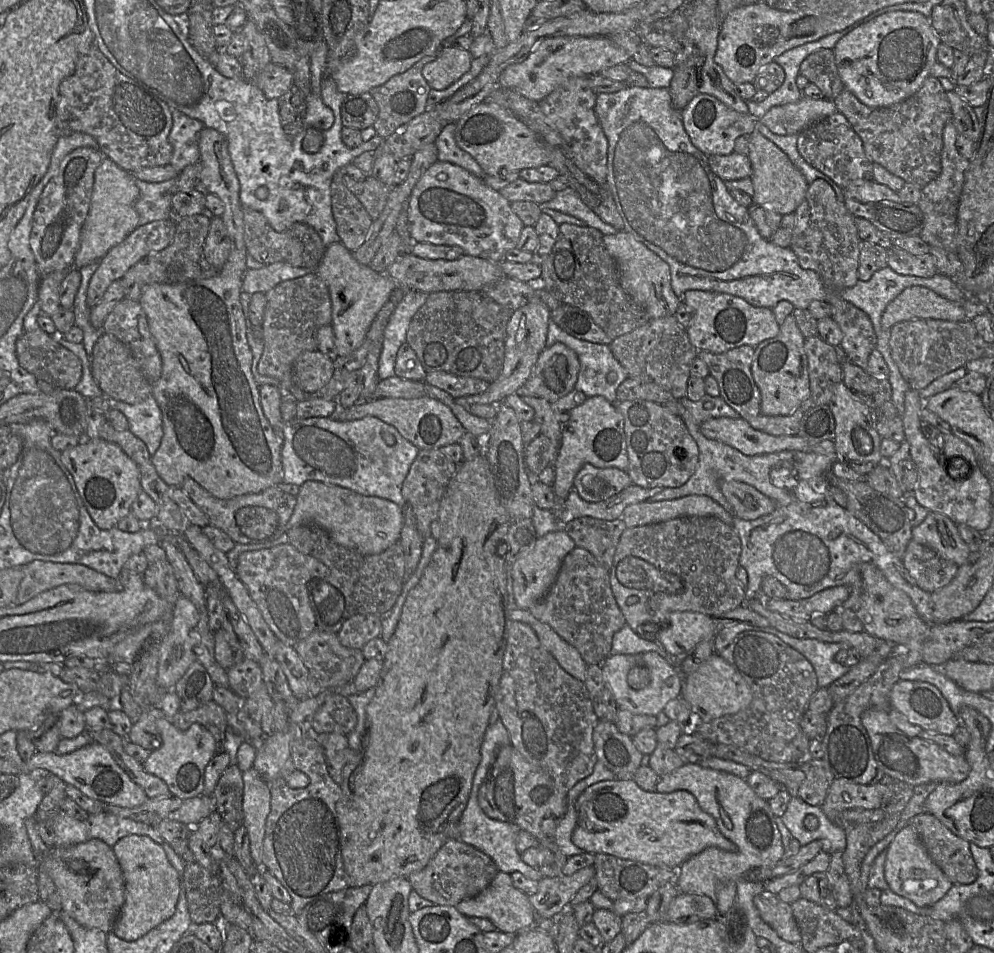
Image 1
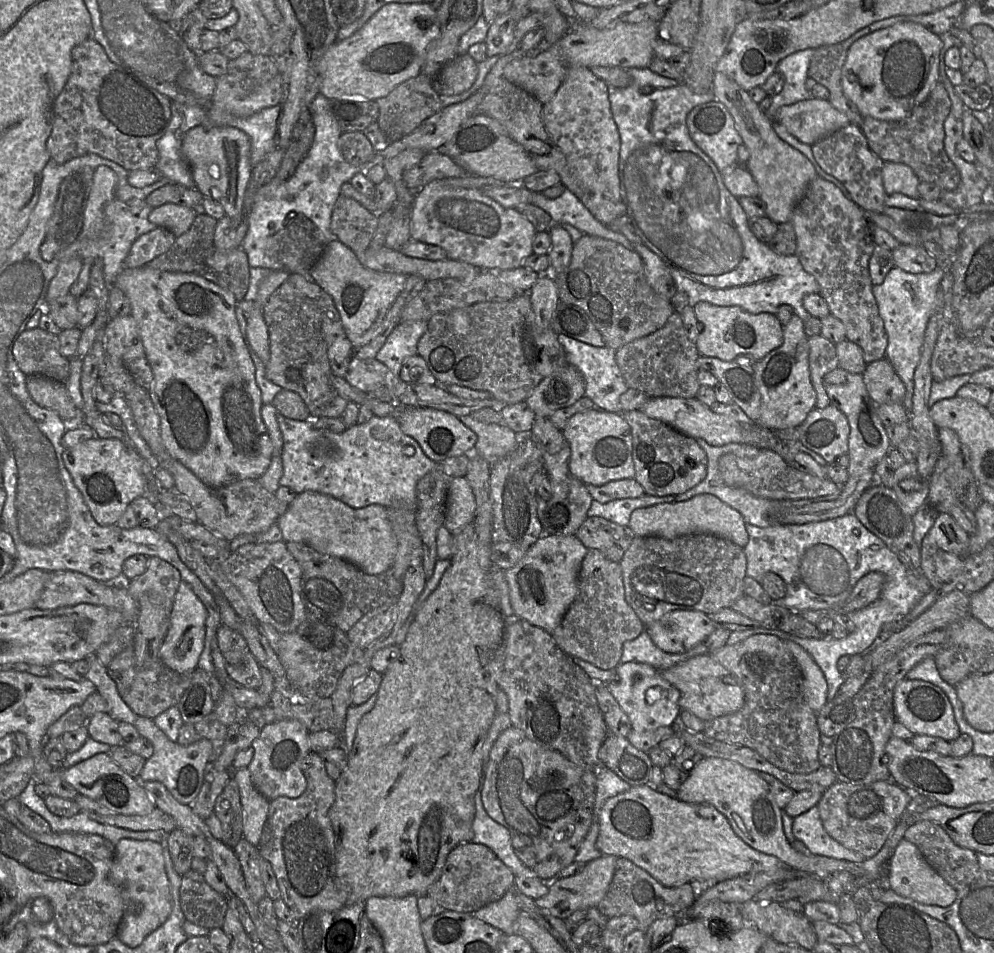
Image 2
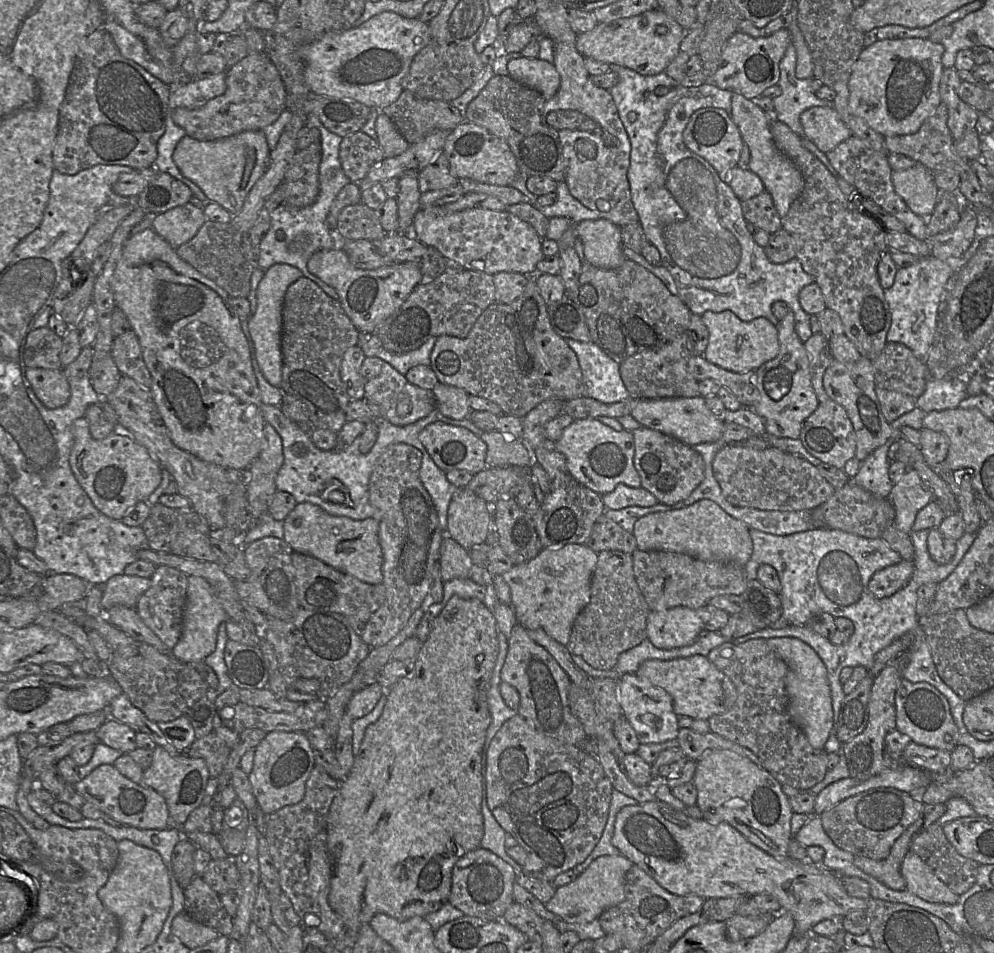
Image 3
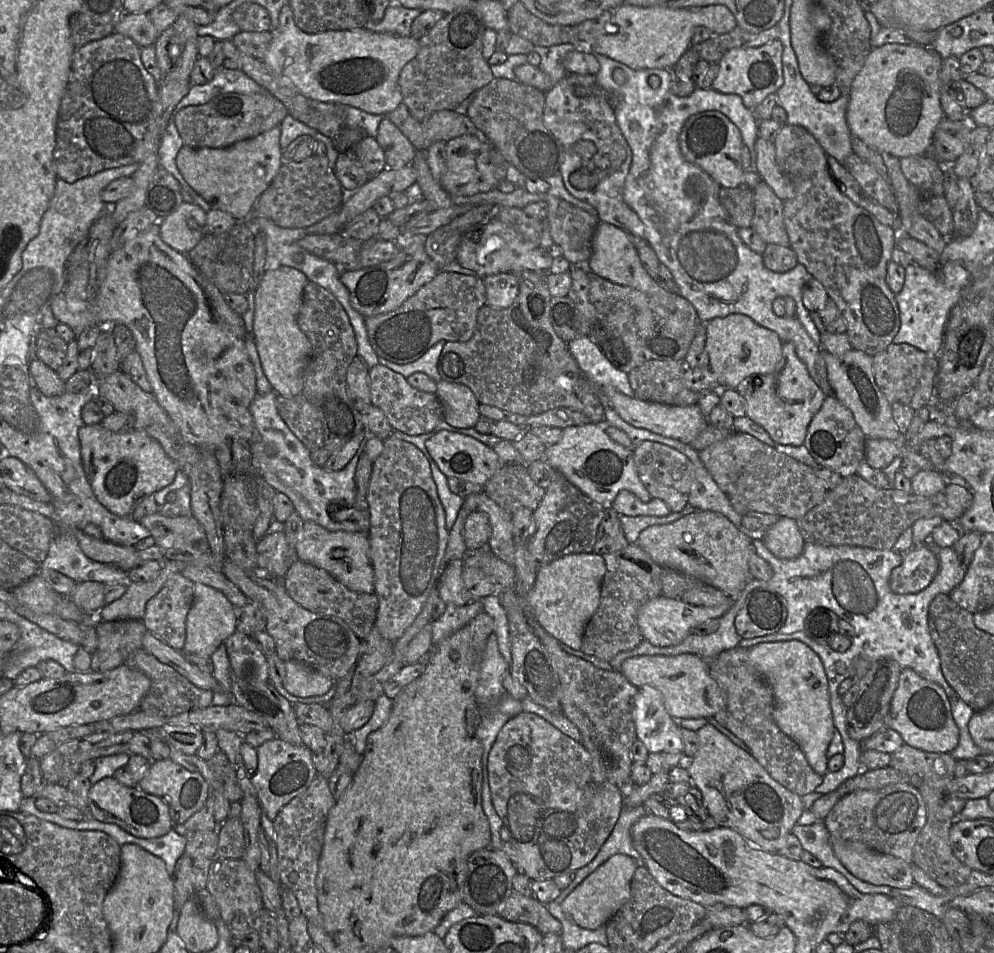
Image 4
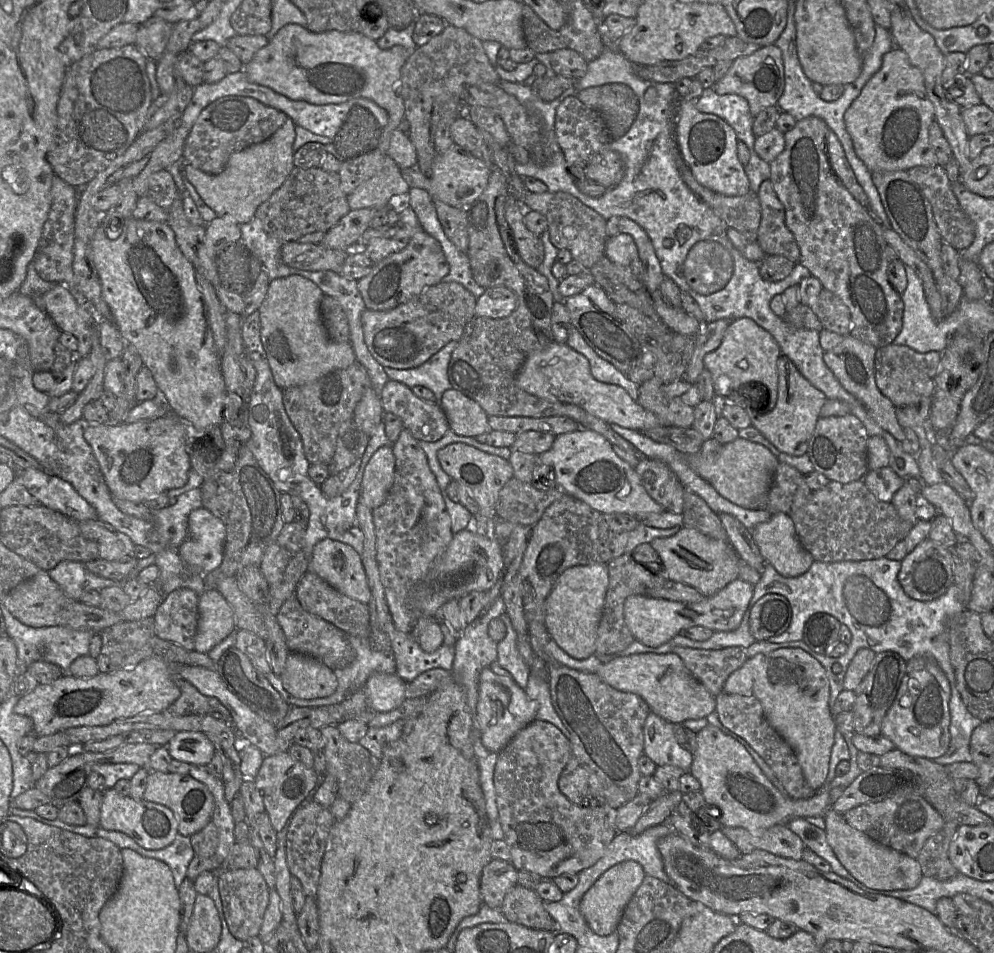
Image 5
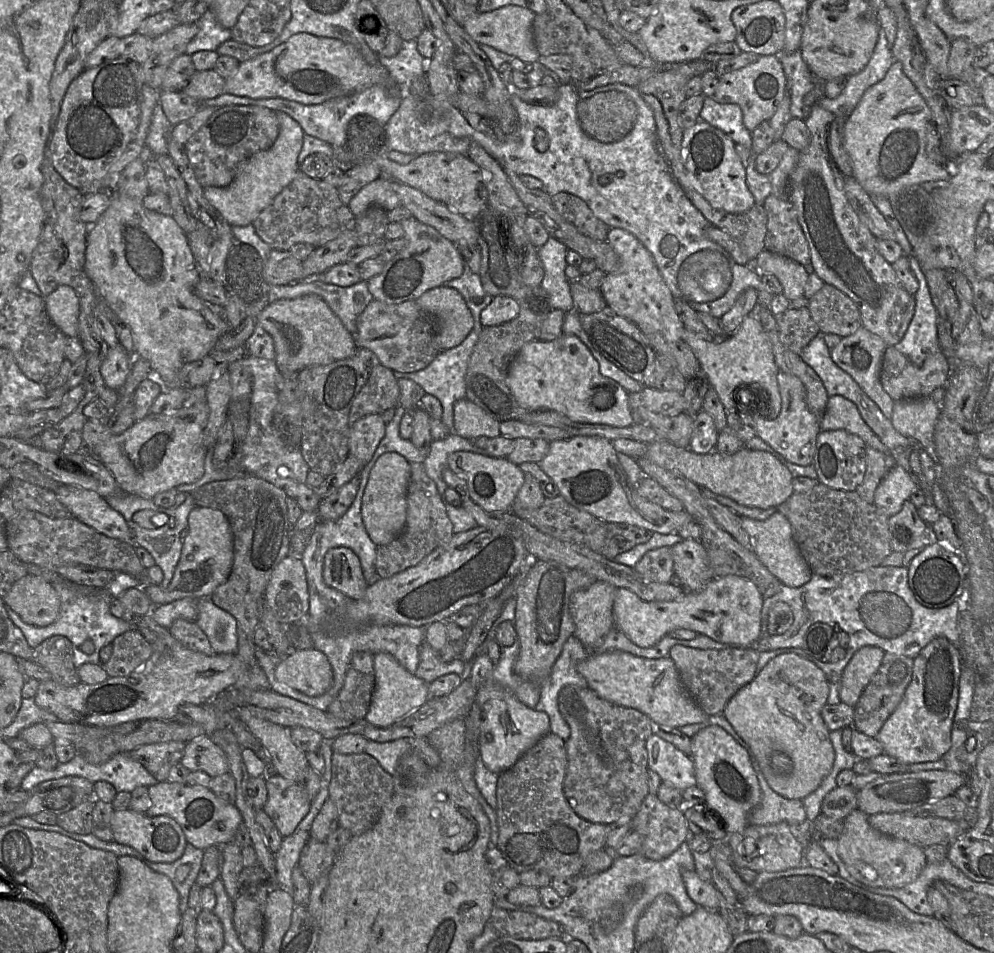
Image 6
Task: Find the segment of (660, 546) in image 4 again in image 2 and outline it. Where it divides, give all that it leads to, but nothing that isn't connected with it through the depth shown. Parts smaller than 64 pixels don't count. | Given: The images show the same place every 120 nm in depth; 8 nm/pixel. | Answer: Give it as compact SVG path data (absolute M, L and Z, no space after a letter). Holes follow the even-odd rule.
M698 494L688 500L674 503L660 503L635 509L628 527L635 536L658 536L674 539L694 533L709 533L730 540L744 548L749 540L743 516L715 495Z

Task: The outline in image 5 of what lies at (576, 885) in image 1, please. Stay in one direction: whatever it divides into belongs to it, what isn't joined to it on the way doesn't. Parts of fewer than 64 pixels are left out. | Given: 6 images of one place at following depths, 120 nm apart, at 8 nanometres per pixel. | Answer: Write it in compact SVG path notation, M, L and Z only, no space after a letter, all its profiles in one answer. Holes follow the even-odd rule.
M628 860L609 868L589 888L581 899L579 910L595 934L607 936L616 931L627 904L642 883L644 876L641 865Z

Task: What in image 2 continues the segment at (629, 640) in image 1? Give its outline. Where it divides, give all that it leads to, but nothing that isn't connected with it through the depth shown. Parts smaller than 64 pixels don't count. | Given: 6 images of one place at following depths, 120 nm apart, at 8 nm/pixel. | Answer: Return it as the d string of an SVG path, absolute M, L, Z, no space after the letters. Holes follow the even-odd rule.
M645 629L637 638L623 644L620 663L638 662L663 670L686 661L695 655L707 653L708 648L704 642L683 653L667 653L653 643Z

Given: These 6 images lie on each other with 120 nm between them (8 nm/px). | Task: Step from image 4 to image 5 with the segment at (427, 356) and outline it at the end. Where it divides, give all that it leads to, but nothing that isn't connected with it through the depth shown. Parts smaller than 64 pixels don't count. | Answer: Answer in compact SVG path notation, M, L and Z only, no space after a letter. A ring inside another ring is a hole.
M451 341L442 347L422 365L410 369L394 369L384 367L384 371L390 380L401 382L408 387L424 386L430 389L441 405L443 393L452 388L448 378L448 365L453 350L458 341Z

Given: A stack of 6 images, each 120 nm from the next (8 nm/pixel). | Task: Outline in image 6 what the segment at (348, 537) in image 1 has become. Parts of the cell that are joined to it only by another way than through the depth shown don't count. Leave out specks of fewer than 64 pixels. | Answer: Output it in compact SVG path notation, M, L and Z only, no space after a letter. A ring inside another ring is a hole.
M349 548L328 550L324 558L325 583L352 600L361 599L368 586L358 556Z

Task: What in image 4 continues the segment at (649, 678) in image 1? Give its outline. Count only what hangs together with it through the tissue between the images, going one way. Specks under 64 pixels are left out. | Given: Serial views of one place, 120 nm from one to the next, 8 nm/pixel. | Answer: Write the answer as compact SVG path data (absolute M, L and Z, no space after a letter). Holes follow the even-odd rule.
M651 686L638 688L634 722L637 738L649 753L683 753L684 743L678 721L665 709L662 694Z

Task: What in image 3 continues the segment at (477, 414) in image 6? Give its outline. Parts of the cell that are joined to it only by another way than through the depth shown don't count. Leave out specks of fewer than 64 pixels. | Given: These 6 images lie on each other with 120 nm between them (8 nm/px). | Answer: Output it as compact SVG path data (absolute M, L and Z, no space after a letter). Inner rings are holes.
M438 382L432 389L435 408L444 416L462 420L469 417L472 409L469 406L469 394L458 387Z

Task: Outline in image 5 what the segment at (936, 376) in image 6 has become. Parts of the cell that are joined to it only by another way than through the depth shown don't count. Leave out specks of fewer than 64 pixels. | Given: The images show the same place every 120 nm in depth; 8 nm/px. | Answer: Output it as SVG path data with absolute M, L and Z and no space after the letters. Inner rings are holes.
M892 342L878 348L875 353L874 376L876 386L896 408L918 406L922 400L931 398L940 360L940 352L919 353L908 346L896 345Z

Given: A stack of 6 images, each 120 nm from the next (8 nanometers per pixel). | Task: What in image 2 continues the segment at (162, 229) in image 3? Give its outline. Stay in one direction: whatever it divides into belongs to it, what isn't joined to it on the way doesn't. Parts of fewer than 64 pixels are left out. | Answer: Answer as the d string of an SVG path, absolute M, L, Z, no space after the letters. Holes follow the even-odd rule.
M166 203L155 207L149 214L149 221L170 230L176 237L182 235L192 225L197 213L193 208Z

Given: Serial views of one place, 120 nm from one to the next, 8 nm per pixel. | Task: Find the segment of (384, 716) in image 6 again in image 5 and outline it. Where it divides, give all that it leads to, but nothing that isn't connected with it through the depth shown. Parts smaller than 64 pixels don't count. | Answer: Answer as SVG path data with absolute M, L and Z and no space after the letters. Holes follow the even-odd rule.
M372 673L364 685L368 708L375 712L389 712L406 699L406 685L396 673Z

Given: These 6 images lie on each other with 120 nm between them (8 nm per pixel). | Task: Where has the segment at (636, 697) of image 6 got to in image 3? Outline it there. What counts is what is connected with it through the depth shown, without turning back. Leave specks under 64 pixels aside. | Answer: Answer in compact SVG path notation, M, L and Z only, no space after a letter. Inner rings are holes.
M692 655L672 660L645 660L635 673L654 686L663 688L671 697L677 716L708 720L728 711L737 700L737 690L728 676L720 671L707 656Z

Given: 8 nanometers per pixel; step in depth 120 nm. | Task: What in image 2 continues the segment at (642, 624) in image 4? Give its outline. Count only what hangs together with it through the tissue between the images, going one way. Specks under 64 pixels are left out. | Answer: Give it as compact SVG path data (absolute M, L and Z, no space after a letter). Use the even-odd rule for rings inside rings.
M672 610L646 626L653 643L667 653L686 652L704 642L715 629L706 613L696 610Z

